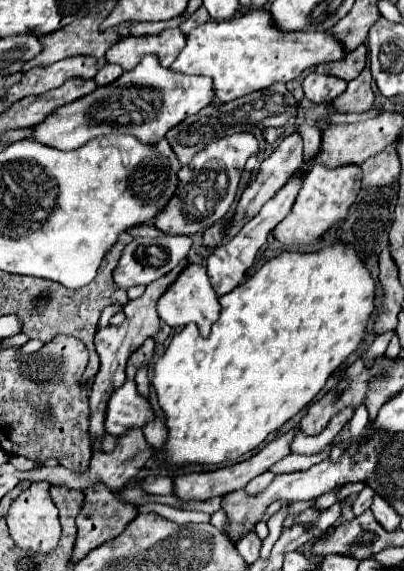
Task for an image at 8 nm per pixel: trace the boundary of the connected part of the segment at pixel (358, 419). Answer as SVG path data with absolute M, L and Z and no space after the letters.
M360 404L360 406L356 408L356 412L354 412L350 424L348 424L350 430L352 430L352 436L356 436L356 440L362 438L362 434L364 434L364 430L366 430L368 422L370 422L370 418L368 418L368 410L366 410L364 404Z

